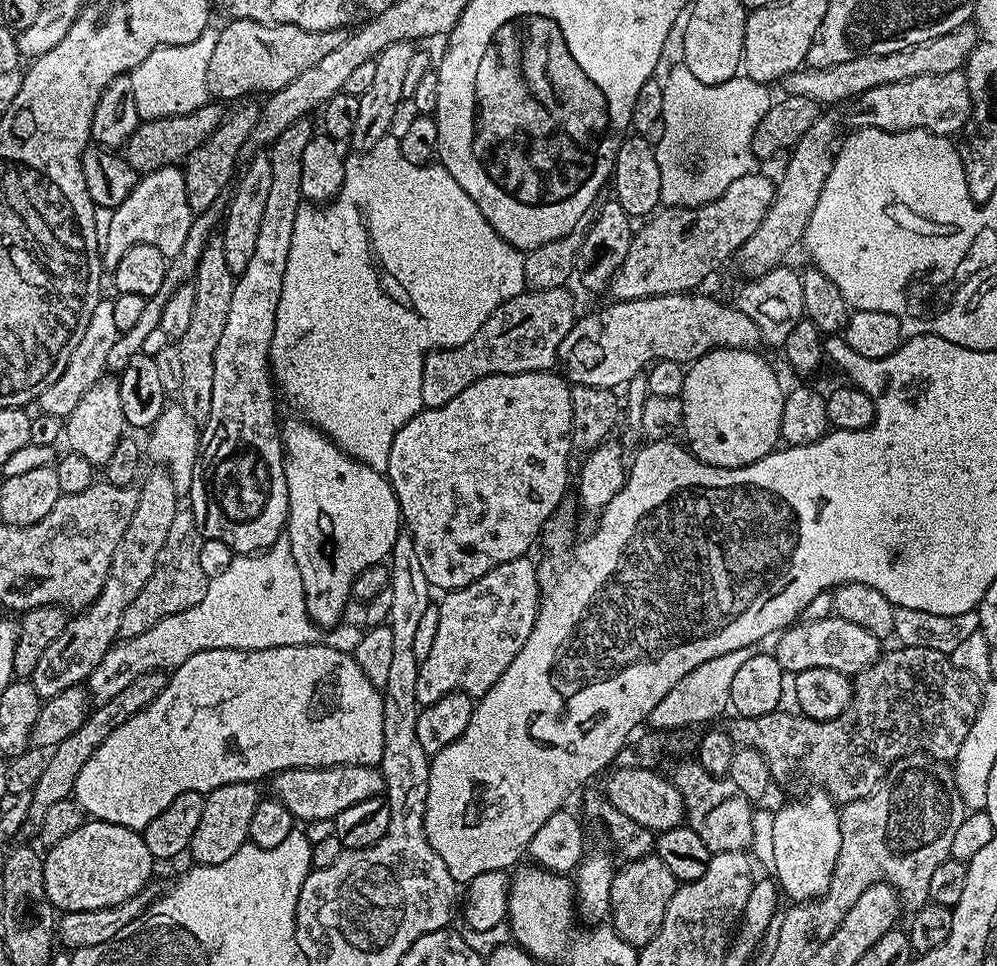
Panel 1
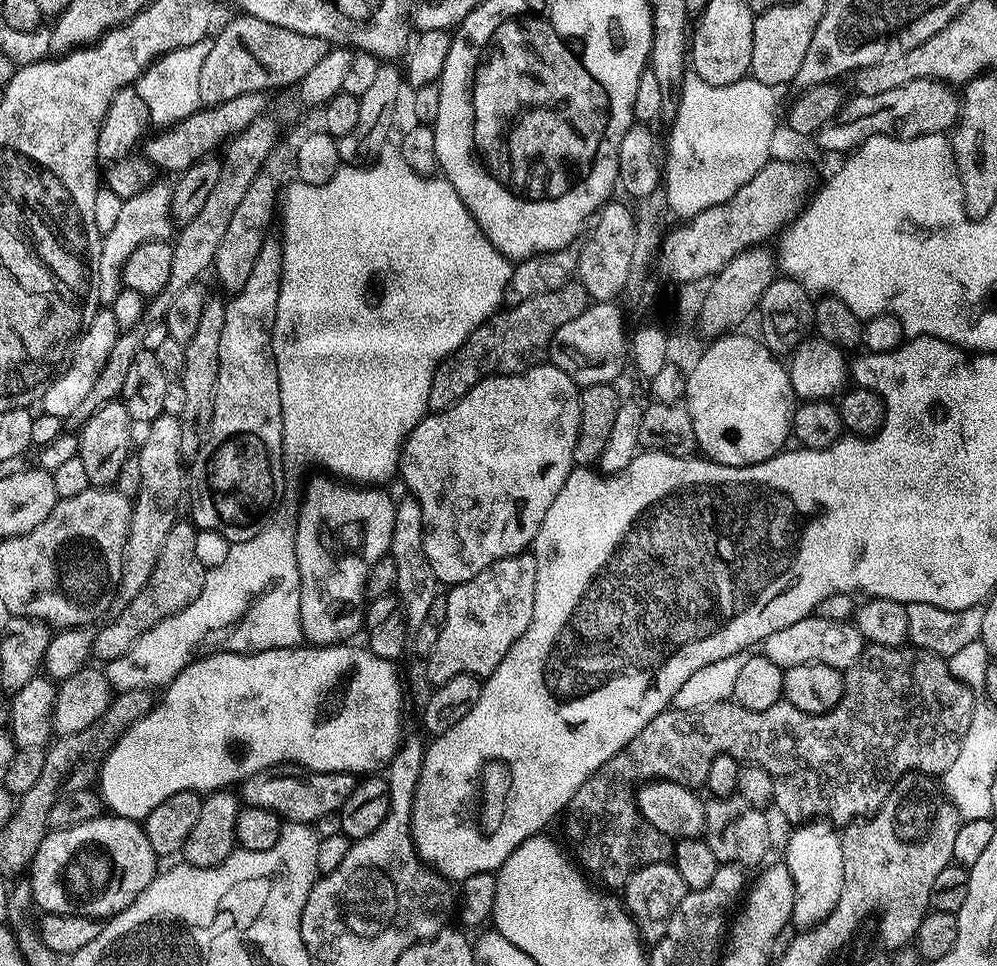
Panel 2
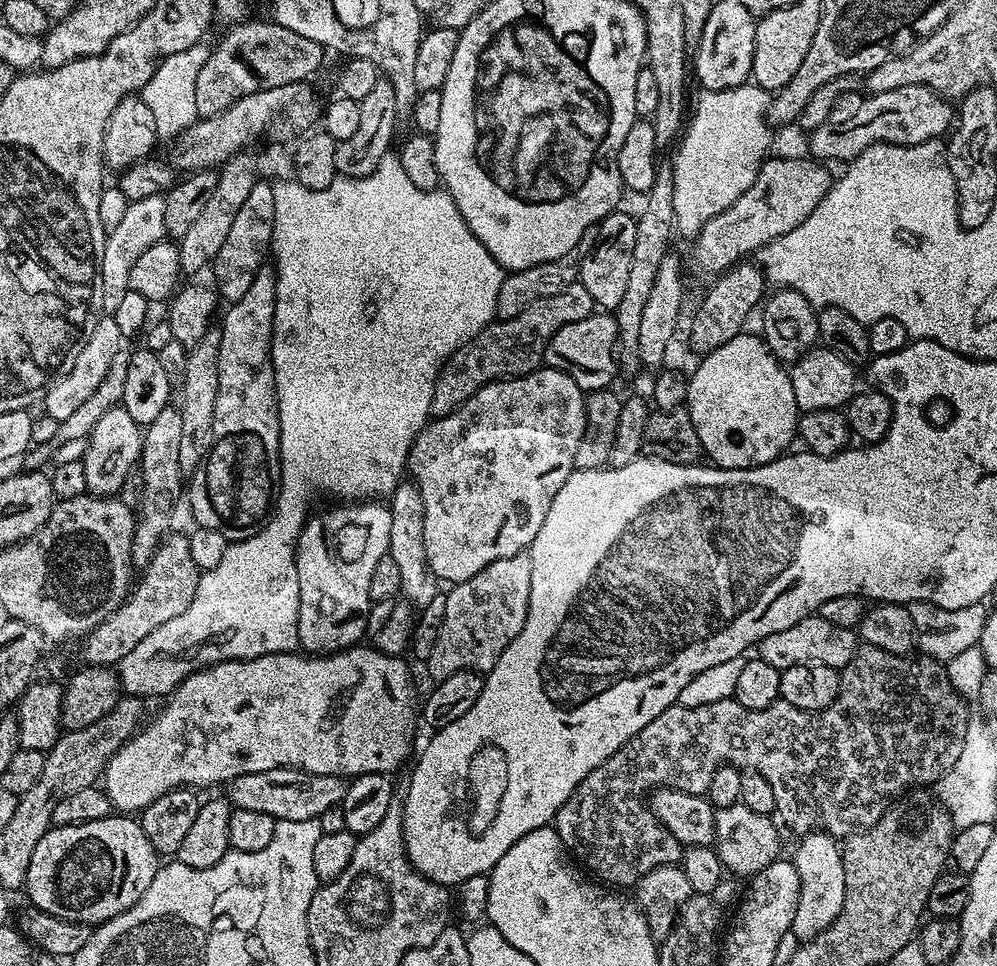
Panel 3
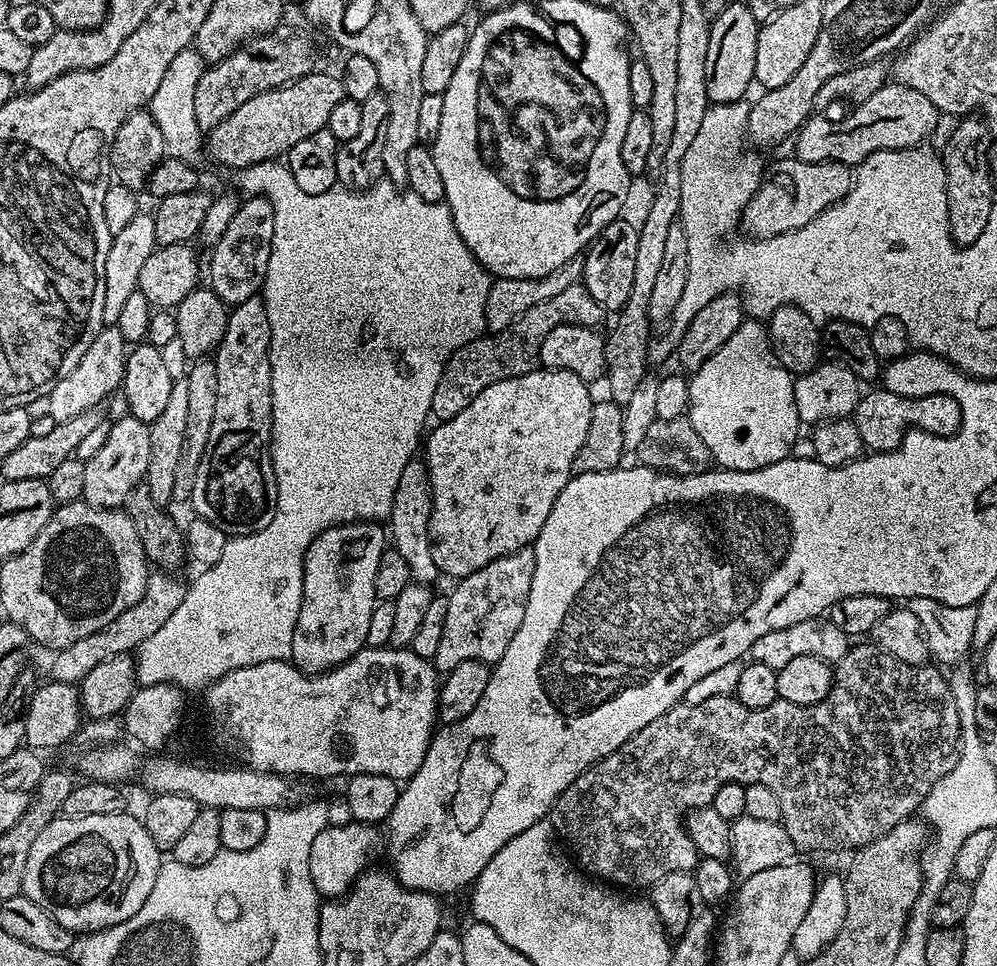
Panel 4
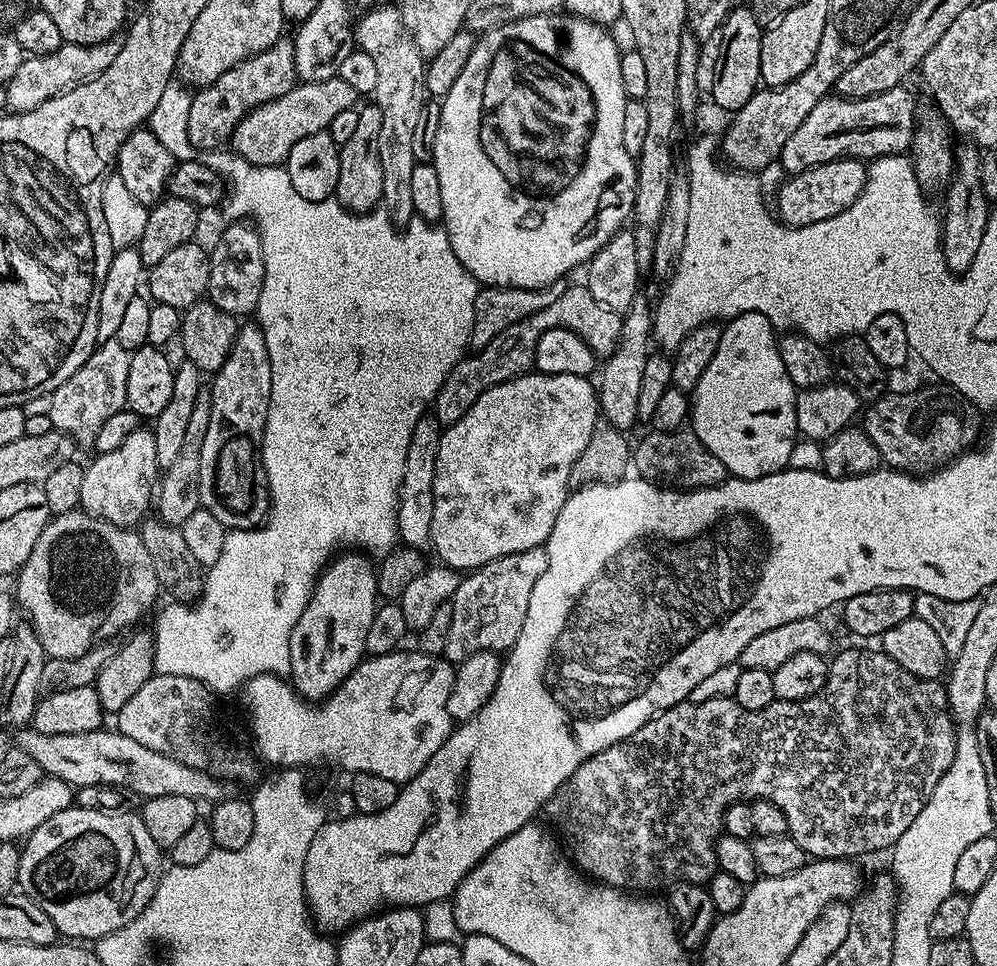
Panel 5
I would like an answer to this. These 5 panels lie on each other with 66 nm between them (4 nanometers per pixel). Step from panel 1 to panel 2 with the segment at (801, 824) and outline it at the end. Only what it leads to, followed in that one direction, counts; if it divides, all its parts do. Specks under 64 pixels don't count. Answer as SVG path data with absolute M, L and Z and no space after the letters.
M816 818L812 824L796 828L788 836L782 862L788 867L793 879L793 912L791 923L796 926L815 926L821 924L838 906L842 894L842 842L841 833L831 823Z

